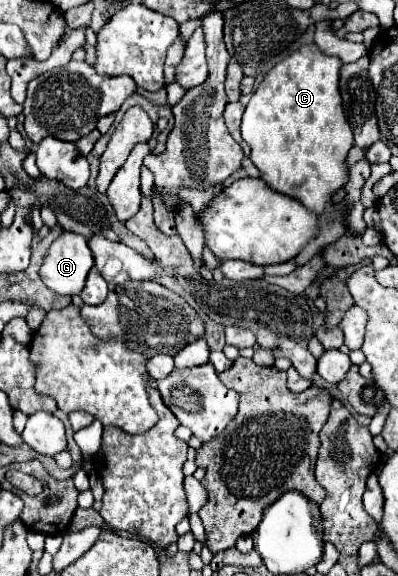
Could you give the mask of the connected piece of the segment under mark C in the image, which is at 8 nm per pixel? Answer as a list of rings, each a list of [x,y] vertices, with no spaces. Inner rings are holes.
[[[305,44],[265,74],[249,100],[241,122],[241,136],[251,148],[251,162],[257,166],[261,180],[275,192],[299,200],[317,216],[331,204],[331,196],[349,180],[347,154],[353,148],[353,130],[341,106],[339,68],[339,58],[323,54],[317,44]]]

